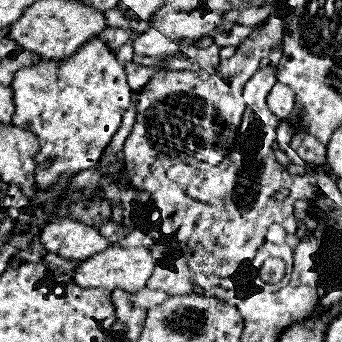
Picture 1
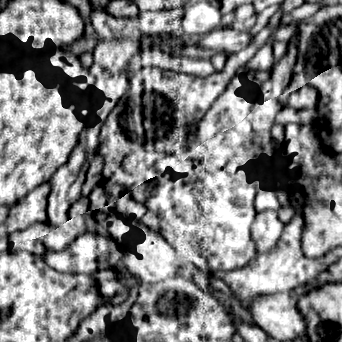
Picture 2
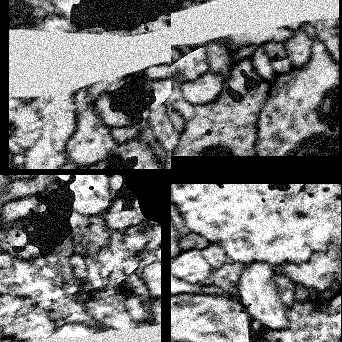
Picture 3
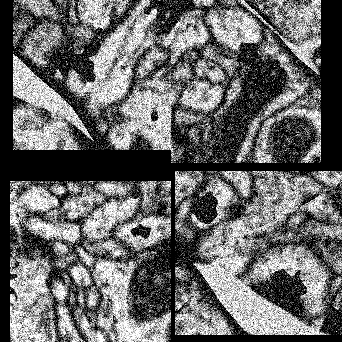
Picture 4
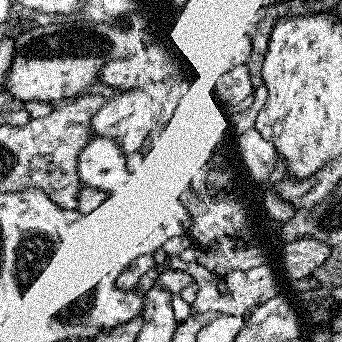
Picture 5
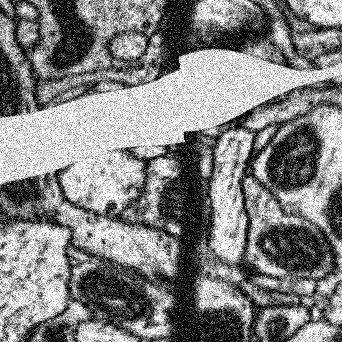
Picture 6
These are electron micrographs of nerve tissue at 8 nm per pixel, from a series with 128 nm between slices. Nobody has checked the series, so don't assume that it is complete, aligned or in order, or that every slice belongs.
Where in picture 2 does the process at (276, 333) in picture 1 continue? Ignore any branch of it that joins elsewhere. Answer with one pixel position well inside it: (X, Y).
(285, 270)

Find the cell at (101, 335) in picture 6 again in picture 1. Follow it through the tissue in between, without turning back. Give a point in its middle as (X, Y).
(77, 240)

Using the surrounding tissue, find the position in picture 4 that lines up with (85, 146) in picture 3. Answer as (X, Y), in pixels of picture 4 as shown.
(244, 274)

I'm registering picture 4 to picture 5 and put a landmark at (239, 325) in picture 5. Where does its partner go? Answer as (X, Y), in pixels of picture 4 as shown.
(19, 197)

